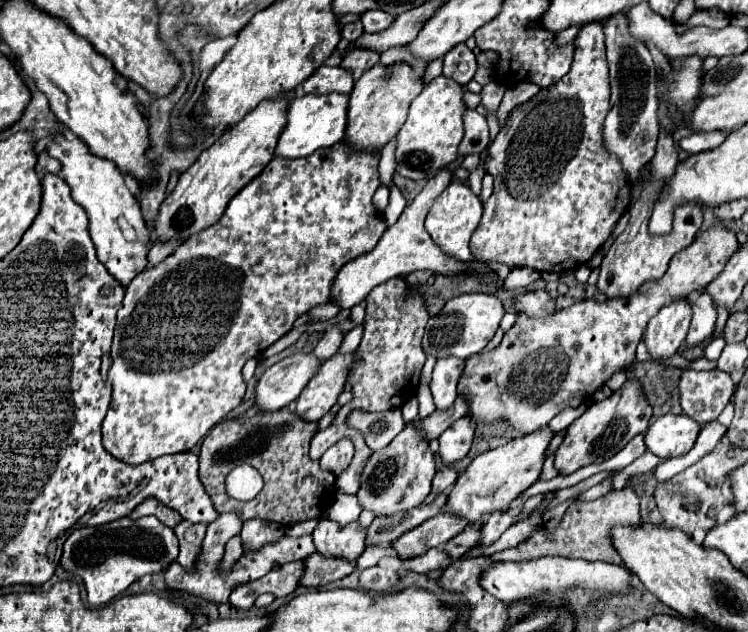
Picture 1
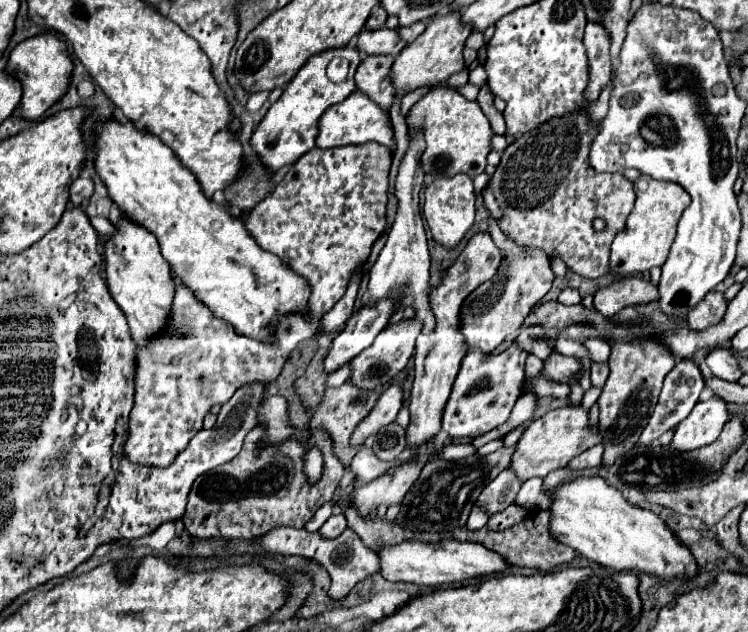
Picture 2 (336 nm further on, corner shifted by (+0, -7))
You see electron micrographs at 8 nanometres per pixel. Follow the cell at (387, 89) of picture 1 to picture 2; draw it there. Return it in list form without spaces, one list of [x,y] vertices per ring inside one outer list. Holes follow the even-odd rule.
[[[450,10],[444,12],[440,16],[436,16],[424,30],[424,34],[418,36],[418,40],[414,40],[412,44],[408,44],[400,56],[396,58],[394,66],[392,66],[392,80],[398,92],[412,92],[420,86],[432,86],[432,84],[440,84],[446,82],[452,74],[464,70],[464,60],[462,60],[462,50],[466,44],[466,38],[470,36],[472,26],[470,24],[462,24],[460,20],[460,10]]]

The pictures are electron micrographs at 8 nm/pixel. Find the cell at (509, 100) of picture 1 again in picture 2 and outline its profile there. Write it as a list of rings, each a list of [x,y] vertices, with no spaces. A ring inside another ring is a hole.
[[[494,218],[490,220],[490,236],[494,244],[502,252],[502,262],[498,268],[498,274],[478,286],[462,306],[462,316],[472,320],[462,320],[462,334],[468,340],[470,348],[480,346],[482,352],[490,354],[498,346],[502,346],[506,340],[512,340],[518,336],[518,330],[524,322],[524,318],[530,314],[530,310],[546,296],[554,282],[554,272],[550,268],[550,258],[544,256],[538,248],[520,248],[516,242],[506,240],[504,232],[498,228]]]

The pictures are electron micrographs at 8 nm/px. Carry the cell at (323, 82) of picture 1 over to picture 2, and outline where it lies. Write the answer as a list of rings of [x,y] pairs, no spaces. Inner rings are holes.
[[[366,56],[356,70],[356,86],[384,110],[390,108],[396,88],[390,78],[394,56]]]

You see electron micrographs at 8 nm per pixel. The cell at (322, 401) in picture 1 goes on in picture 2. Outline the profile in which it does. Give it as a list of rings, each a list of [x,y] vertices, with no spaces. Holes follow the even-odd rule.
[[[416,318],[398,320],[398,322],[388,324],[384,328],[384,332],[380,332],[376,336],[376,340],[350,362],[354,366],[352,382],[358,388],[378,388],[378,386],[388,384],[400,370],[404,370],[404,366],[412,358],[412,354],[414,354],[414,340],[416,340],[416,336],[420,332],[422,332],[422,324]]]

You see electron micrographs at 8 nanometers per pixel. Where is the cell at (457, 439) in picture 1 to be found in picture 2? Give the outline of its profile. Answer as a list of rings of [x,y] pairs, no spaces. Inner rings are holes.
[[[516,342],[494,356],[484,356],[482,352],[476,352],[476,348],[470,350],[462,360],[460,372],[452,386],[452,394],[444,408],[442,430],[450,438],[476,438],[504,424],[512,412],[514,402],[522,394],[526,358],[528,352],[520,350]]]

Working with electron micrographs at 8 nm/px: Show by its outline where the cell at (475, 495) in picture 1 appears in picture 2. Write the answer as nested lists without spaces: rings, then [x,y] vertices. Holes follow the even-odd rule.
[[[562,406],[562,408],[550,410],[542,418],[536,418],[526,428],[524,436],[518,440],[518,448],[512,456],[510,466],[516,470],[520,480],[528,480],[532,476],[546,478],[548,472],[566,466],[574,456],[592,448],[598,442],[602,442],[602,436],[596,426],[590,426],[588,410],[584,410],[582,406]]]

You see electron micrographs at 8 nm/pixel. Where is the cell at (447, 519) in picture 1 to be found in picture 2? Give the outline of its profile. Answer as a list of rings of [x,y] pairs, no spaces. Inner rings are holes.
[[[512,468],[500,472],[496,476],[496,480],[492,480],[480,494],[480,498],[476,500],[478,506],[484,506],[490,514],[502,512],[506,506],[514,504],[514,498],[520,490],[522,482],[516,480],[516,474],[512,472]]]

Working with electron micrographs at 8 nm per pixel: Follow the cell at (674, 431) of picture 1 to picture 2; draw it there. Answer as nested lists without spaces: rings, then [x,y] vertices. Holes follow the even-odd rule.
[[[712,396],[708,400],[700,400],[688,418],[684,418],[674,432],[672,438],[672,450],[692,450],[706,444],[712,444],[728,422],[730,412],[724,400],[718,396]]]

